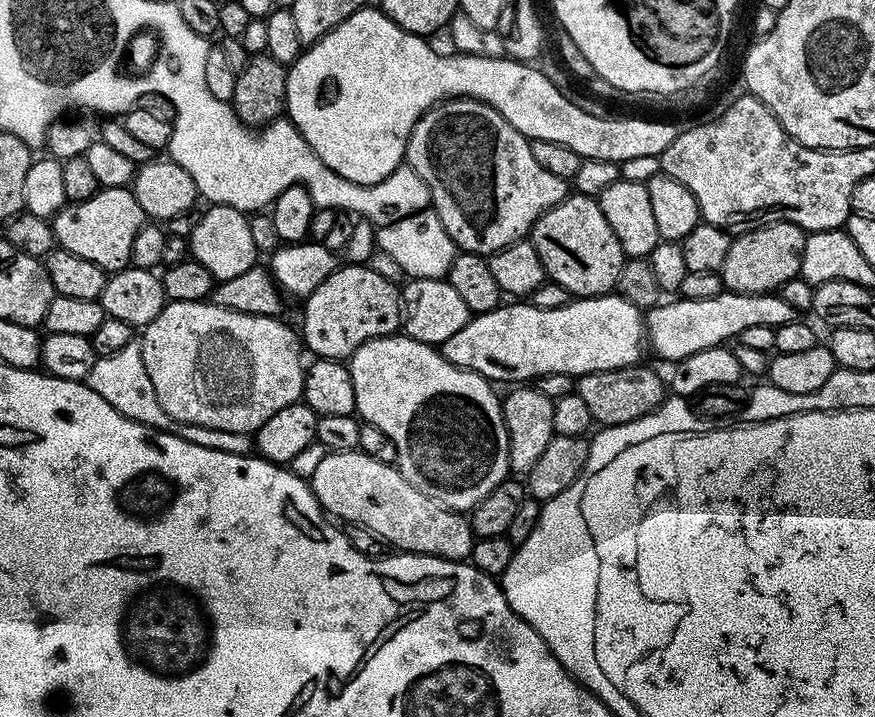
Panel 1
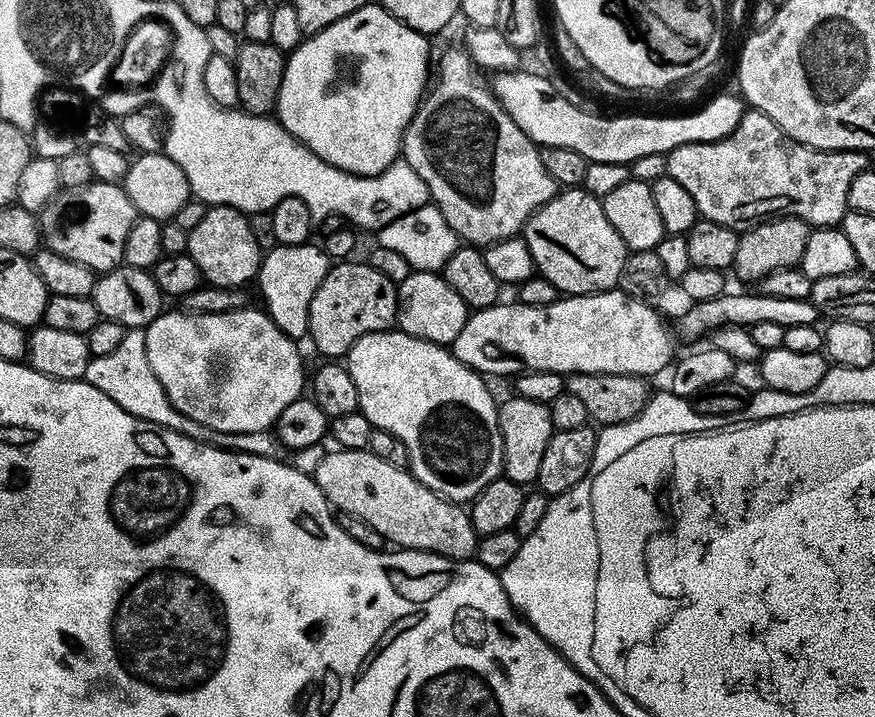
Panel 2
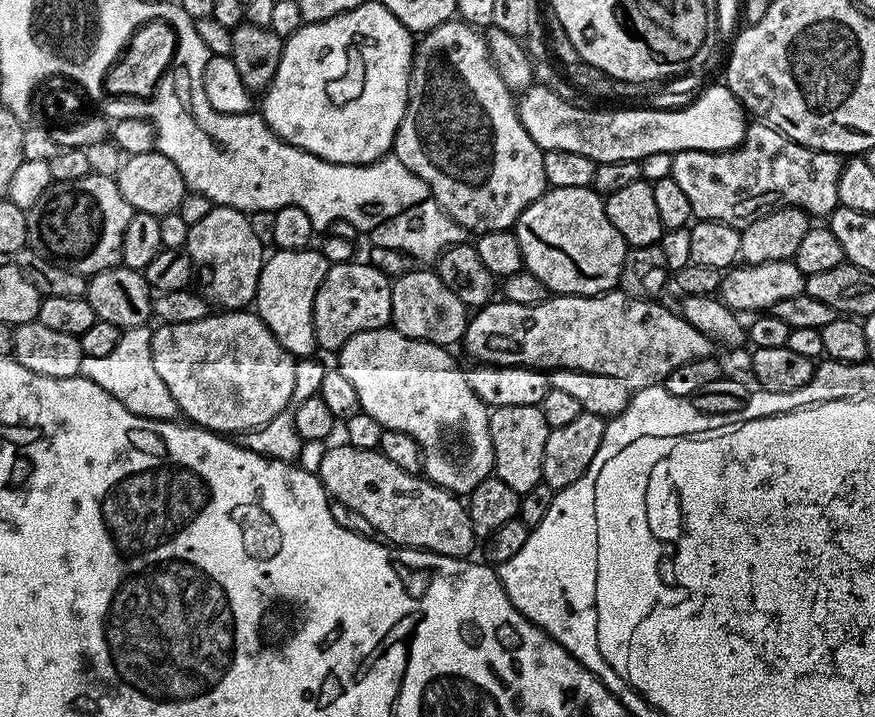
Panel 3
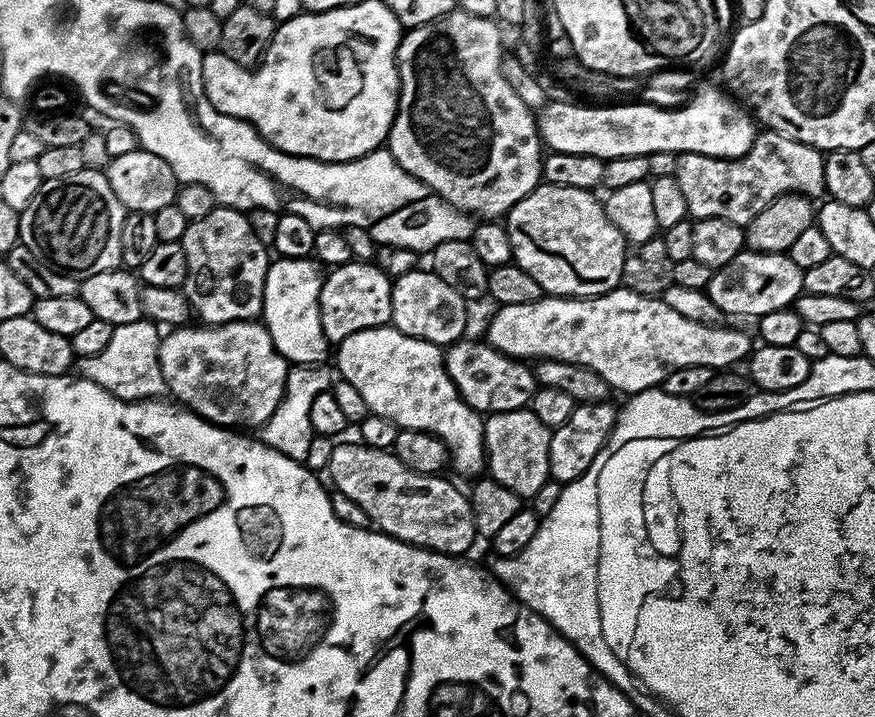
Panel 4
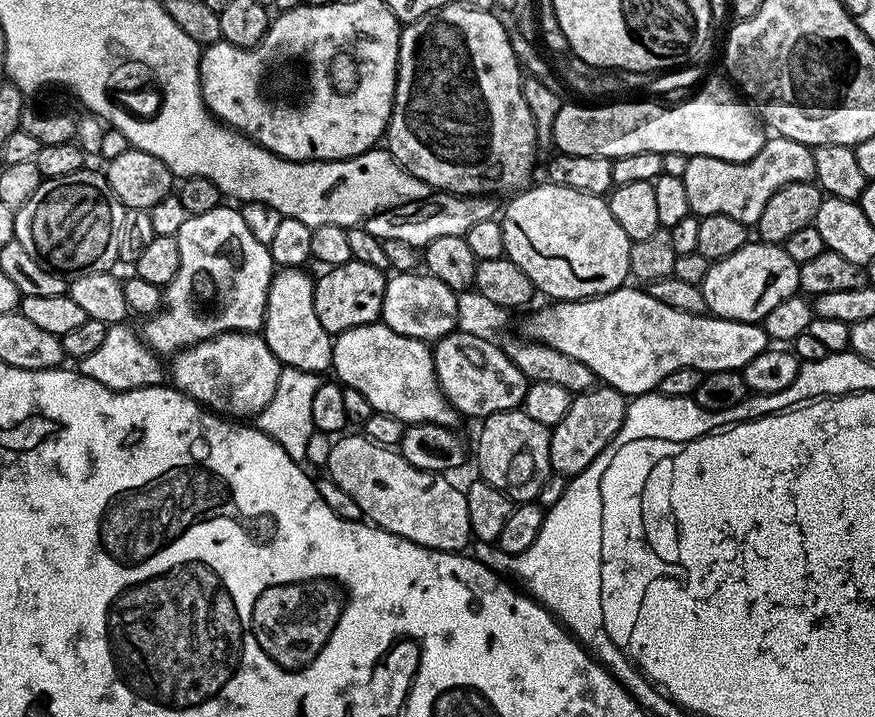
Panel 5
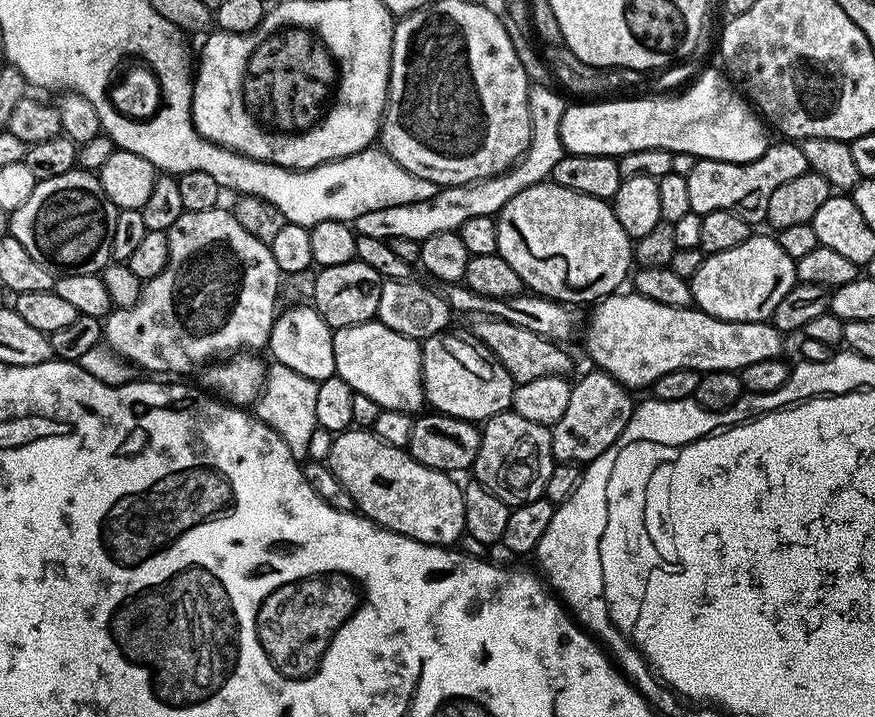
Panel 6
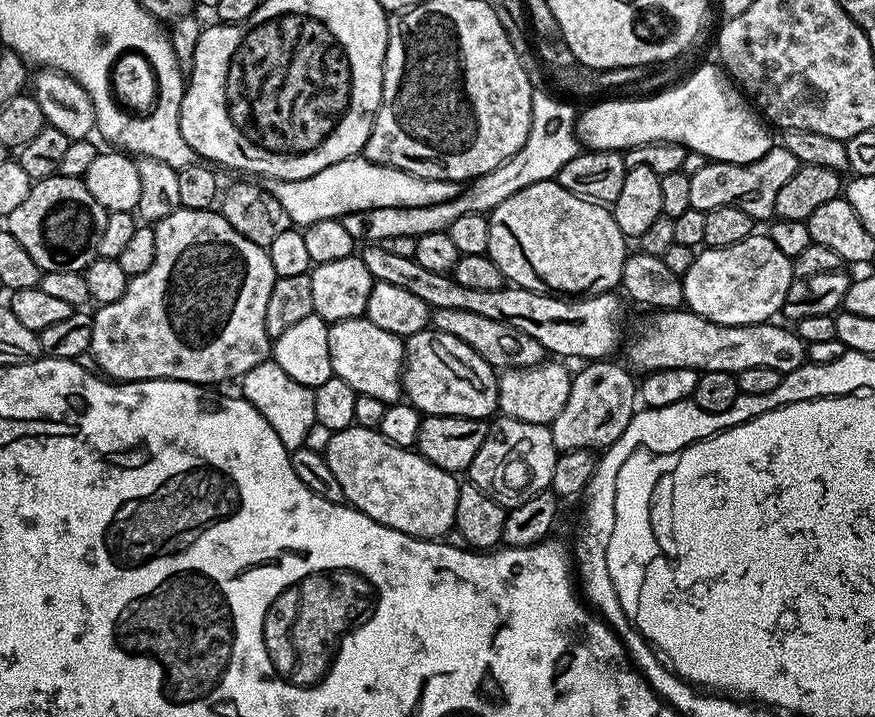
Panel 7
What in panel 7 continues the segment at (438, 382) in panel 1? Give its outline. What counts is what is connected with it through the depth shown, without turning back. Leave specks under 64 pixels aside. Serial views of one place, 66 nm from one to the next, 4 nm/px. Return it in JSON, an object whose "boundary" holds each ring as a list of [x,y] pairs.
{"boundary":[[[366,318],[340,320],[328,329],[332,374],[345,380],[361,396],[378,398],[383,404],[397,403],[402,396],[404,340],[374,326]]]}

